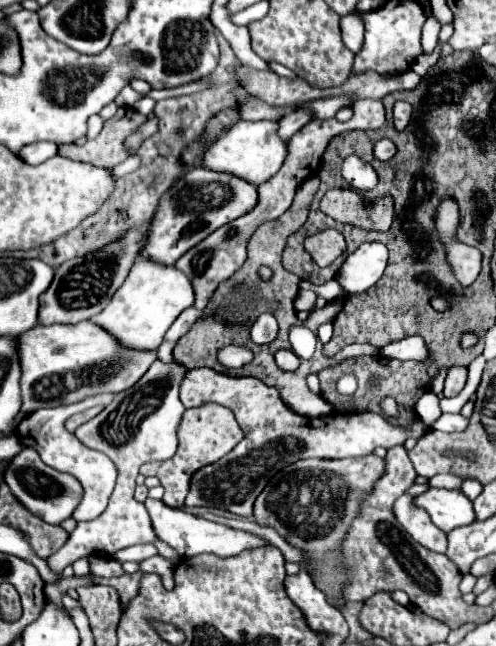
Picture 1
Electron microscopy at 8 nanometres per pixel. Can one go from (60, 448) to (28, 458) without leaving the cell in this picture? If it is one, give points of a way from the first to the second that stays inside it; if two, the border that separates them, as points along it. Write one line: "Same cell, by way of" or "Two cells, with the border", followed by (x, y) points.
Two cells, with the border (25, 447), (37, 450), (44, 464), (60, 472), (71, 474), (82, 485), (84, 495), (81, 504), (73, 513), (73, 517)

